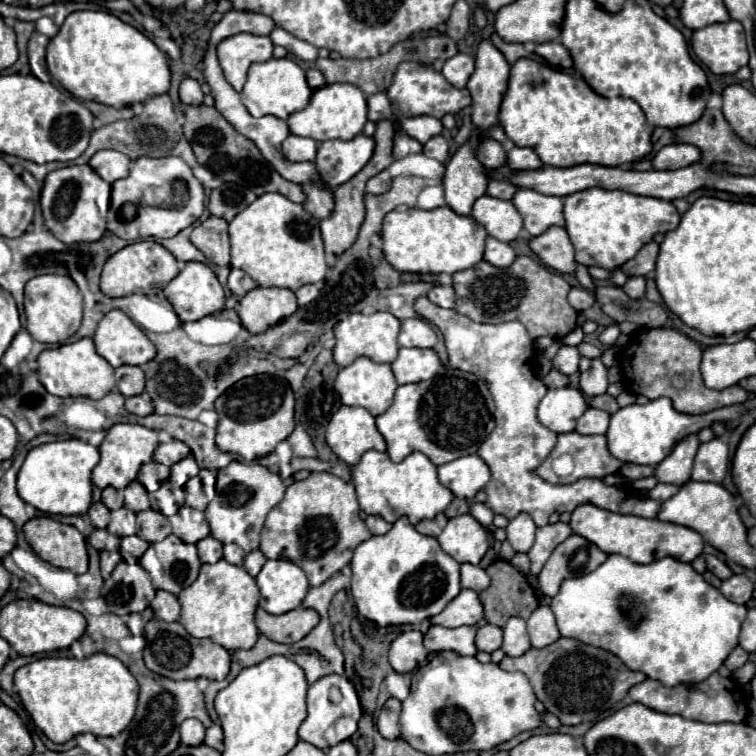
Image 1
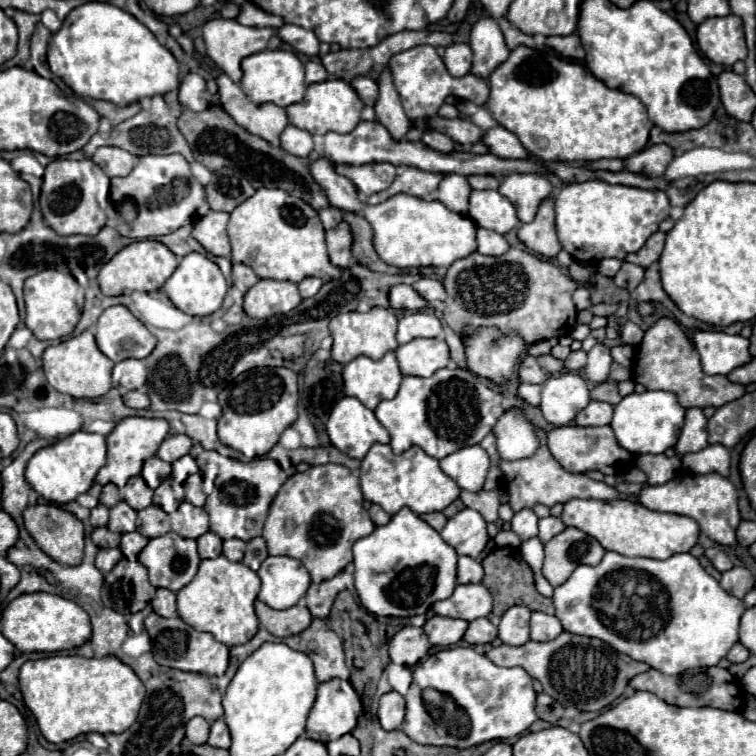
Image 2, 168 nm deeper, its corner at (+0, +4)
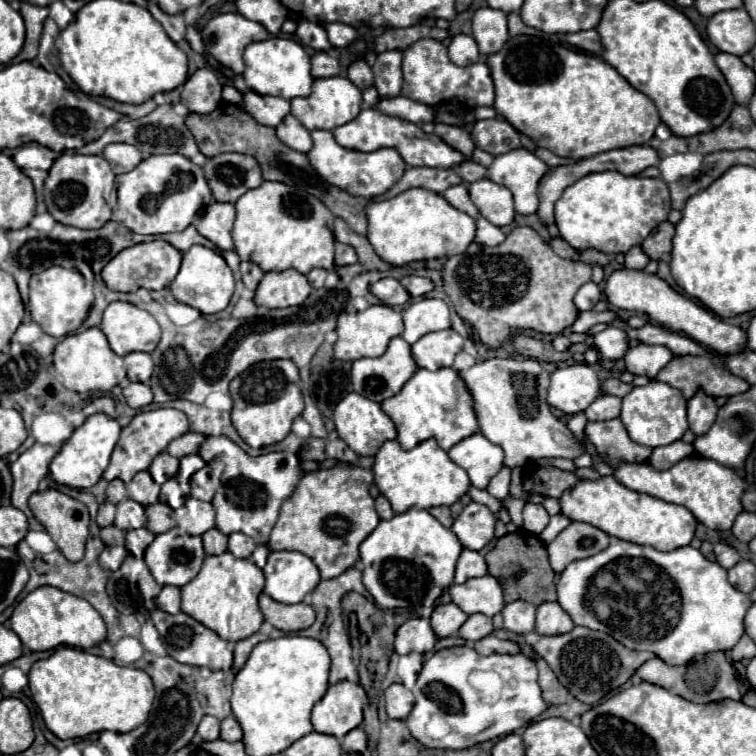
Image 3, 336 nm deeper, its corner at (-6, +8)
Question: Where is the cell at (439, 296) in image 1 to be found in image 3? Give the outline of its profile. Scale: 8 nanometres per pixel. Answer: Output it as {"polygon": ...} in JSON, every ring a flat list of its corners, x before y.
{"polygon":[[421,276,401,278,401,284,405,286,405,290,407,290,413,298,425,296,425,294,429,294,429,292,435,288,435,284,433,284,429,278,421,278]]}

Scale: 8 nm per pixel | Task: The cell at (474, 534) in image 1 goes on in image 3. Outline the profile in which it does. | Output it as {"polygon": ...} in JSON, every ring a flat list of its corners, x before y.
{"polygon":[[471,502,463,508,451,530,465,548,481,550,489,540,493,540,495,518,487,506]]}

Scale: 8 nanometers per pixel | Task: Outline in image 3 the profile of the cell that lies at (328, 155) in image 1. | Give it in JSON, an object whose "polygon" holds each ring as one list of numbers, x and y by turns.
{"polygon":[[377,108,361,110,361,114,355,120,335,128,333,136,343,148,359,150,359,152,375,152,379,148,395,148,409,166,429,166,429,168,449,170,449,168,455,168,467,160,467,158,463,158,463,154,459,154,459,150,451,150,451,146,447,146,439,136,425,134,421,130,421,126,401,120,401,118,387,116,387,114,379,112]]}

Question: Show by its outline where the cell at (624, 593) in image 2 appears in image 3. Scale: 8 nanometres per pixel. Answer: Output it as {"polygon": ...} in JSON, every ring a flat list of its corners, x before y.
{"polygon":[[613,540,603,552,591,558,571,562,559,576,557,596,561,608,577,626,611,634,631,650,649,650,669,666,687,664,695,656,709,652,731,650,745,632,743,618,751,606,751,598,727,582,727,570,717,562,709,562,699,550,683,546,673,552,659,552,651,546,623,540]]}

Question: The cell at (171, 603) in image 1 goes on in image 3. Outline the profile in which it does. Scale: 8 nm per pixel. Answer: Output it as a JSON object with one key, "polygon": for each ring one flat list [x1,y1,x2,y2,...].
{"polygon":[[163,586,161,594,157,596,157,608,169,614,179,614,181,612,181,594,177,586]]}

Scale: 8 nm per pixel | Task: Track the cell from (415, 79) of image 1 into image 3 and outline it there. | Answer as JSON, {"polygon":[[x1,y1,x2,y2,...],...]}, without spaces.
{"polygon":[[423,38,411,44,407,50,403,50,403,80,405,84,401,94,427,106,457,100,467,108,475,108,475,106,493,106,495,100,495,86,491,80,491,72,487,74,485,62,475,62,465,68,455,66,447,56,447,48,439,40,431,38]]}

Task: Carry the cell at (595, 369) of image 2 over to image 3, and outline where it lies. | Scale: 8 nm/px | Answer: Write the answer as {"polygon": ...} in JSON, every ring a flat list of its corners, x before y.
{"polygon":[[607,326,607,330,593,334,593,344,597,346,601,358,605,360,619,360,625,356,629,348,629,338,623,330,615,326]]}

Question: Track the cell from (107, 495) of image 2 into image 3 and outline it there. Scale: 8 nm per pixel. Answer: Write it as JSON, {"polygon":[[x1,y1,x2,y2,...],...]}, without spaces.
{"polygon":[[111,480,109,482,109,488,107,488,107,500,113,502,113,504,119,504,121,500,127,498,127,490,125,490,125,484,121,480]]}

